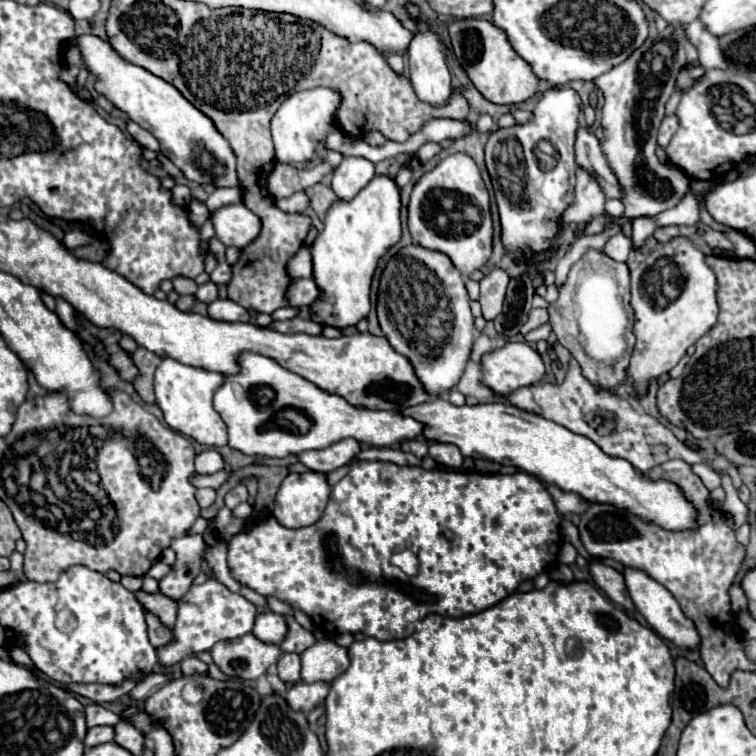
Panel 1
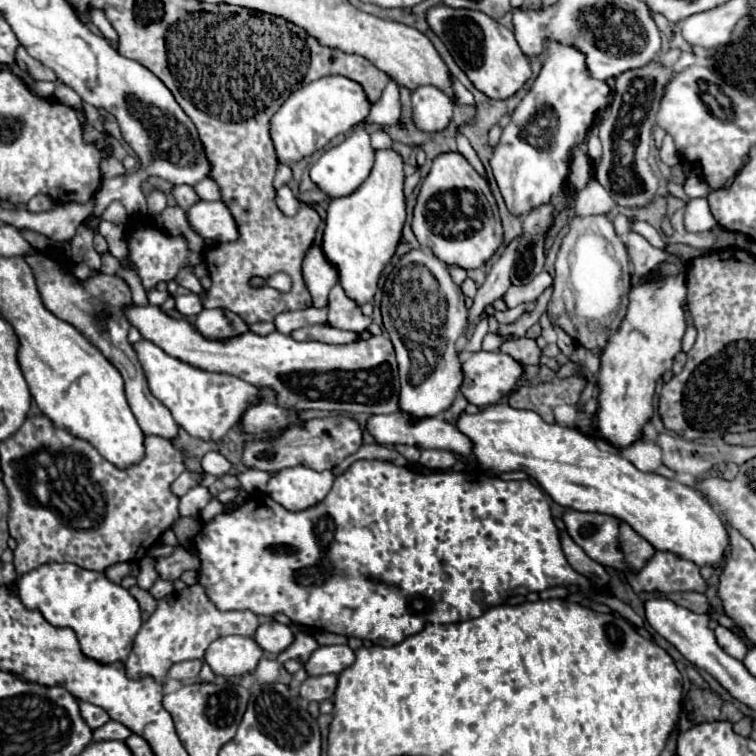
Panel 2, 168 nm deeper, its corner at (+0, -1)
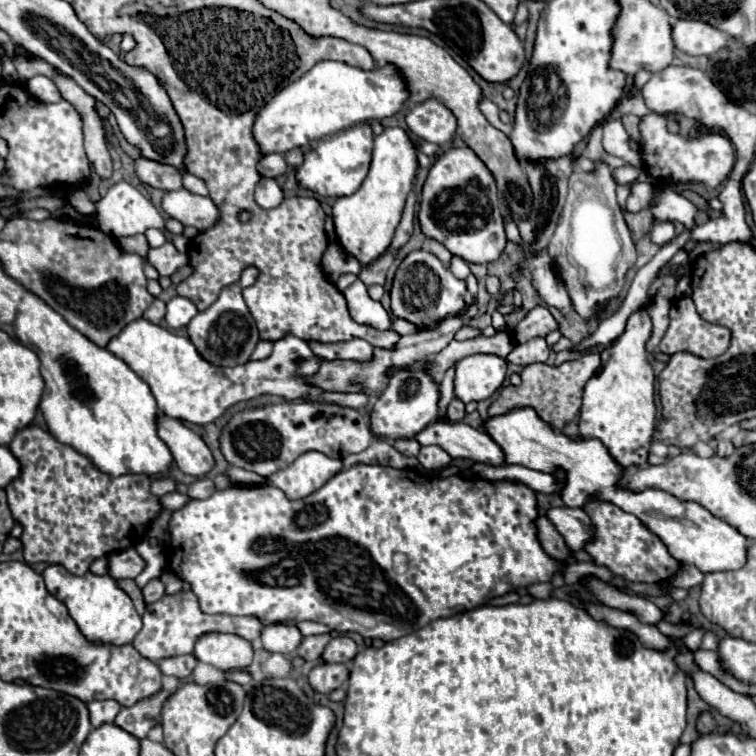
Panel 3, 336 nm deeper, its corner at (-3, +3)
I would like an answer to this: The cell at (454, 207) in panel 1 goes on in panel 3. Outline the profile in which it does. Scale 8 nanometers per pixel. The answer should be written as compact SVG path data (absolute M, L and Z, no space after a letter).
M452 147L436 159L422 189L418 221L422 233L436 239L428 241L428 249L446 267L452 255L468 263L496 261L506 245L496 181L470 147Z

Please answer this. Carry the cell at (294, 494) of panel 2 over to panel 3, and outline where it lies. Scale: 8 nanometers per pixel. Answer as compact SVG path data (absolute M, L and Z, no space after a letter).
M308 451L288 465L284 471L268 477L268 483L284 491L288 499L304 499L318 491L328 479L332 479L342 469L340 459L330 459L318 451Z

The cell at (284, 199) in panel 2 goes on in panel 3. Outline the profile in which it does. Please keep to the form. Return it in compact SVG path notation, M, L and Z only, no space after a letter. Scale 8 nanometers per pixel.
M262 177L258 181L258 185L256 185L254 197L256 197L256 203L262 209L272 209L272 207L278 207L284 201L284 191L282 191L282 187L274 179Z

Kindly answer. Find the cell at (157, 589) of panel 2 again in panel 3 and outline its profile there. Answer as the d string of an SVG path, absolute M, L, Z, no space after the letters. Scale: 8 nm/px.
M159 578L152 579L152 581L142 589L142 593L144 593L146 603L154 603L154 601L158 601L158 599L164 596L164 584Z

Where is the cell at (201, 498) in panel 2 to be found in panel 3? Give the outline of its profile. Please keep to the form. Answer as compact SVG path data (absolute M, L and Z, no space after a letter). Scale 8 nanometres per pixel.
M174 491L174 493L164 495L160 501L164 503L164 509L178 511L178 509L182 509L182 507L184 507L184 505L190 501L190 497L188 497L186 493L178 493L178 491Z

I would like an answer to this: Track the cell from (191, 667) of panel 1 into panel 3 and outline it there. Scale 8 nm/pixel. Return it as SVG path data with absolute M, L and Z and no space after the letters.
M180 655L180 657L172 657L172 659L162 659L158 663L158 667L164 675L186 679L192 675L196 663L198 663L198 659L194 655Z

